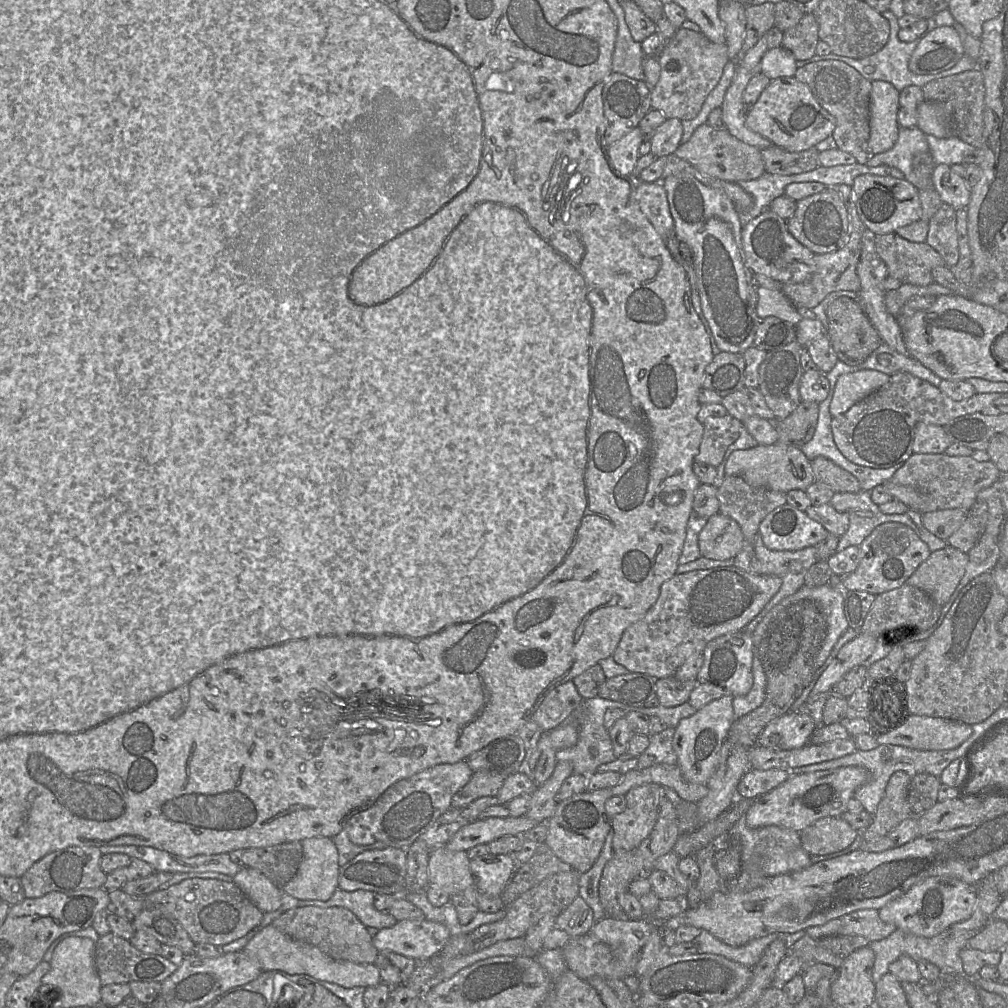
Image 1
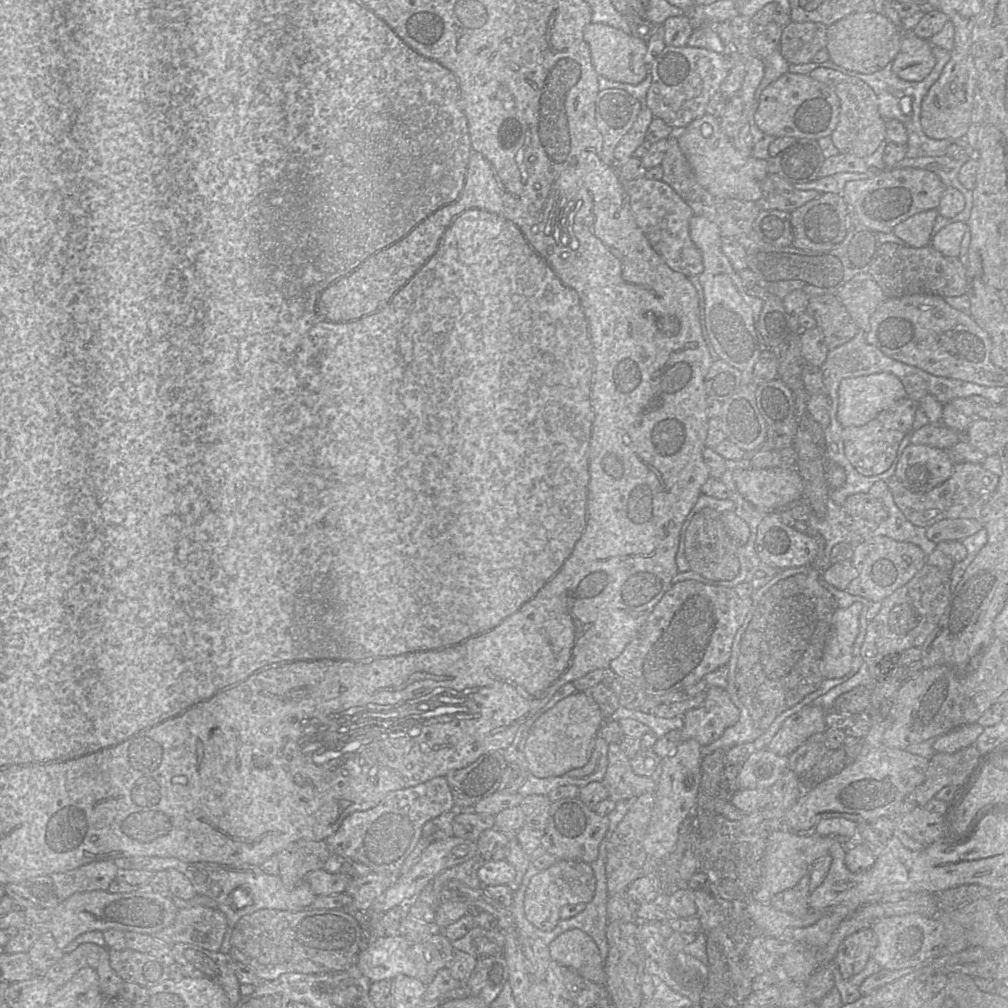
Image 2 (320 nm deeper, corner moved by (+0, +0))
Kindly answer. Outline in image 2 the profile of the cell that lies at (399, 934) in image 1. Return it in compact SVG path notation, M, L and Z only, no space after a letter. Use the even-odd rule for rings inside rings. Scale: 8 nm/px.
M401 935L374 939L360 952L357 967L371 982L392 980L399 974L416 978L417 969L409 957L411 946Z

